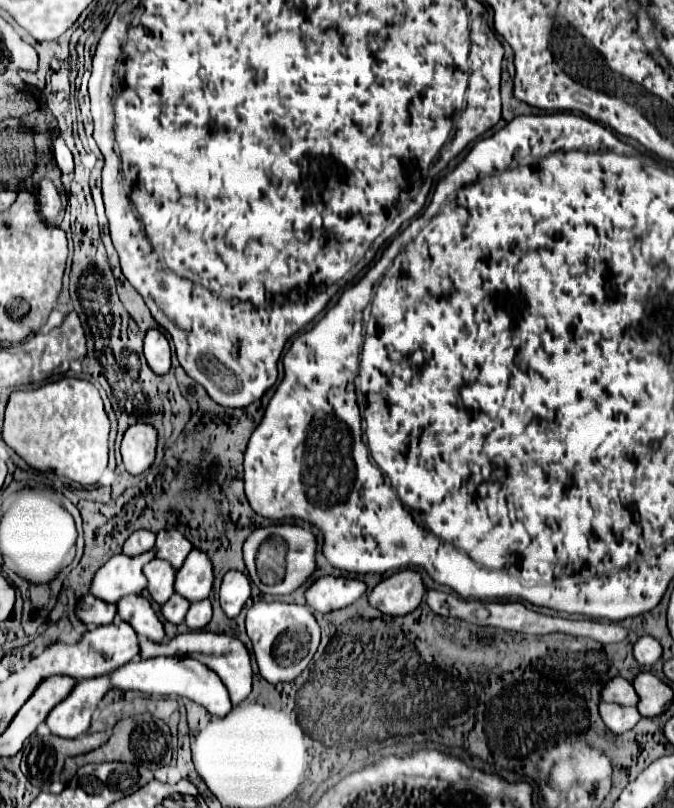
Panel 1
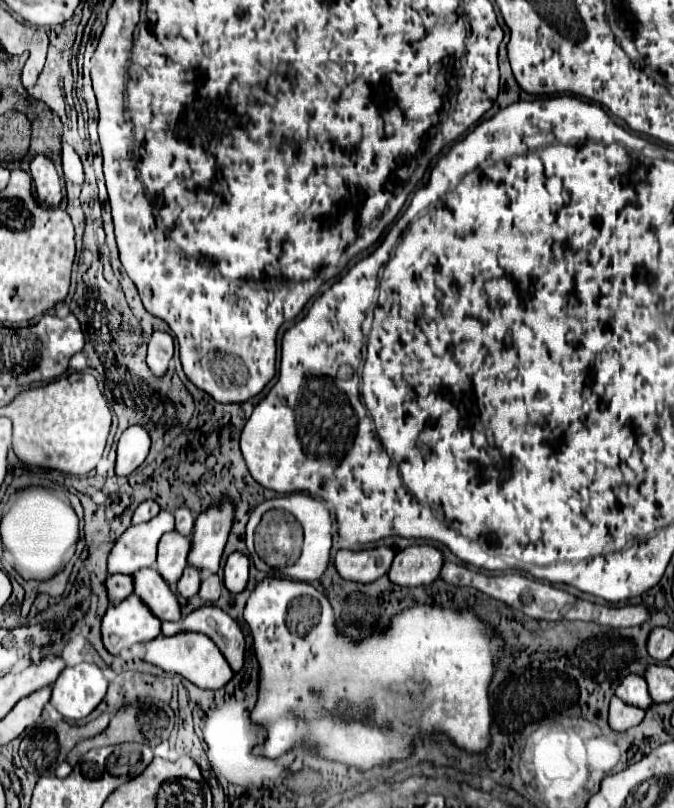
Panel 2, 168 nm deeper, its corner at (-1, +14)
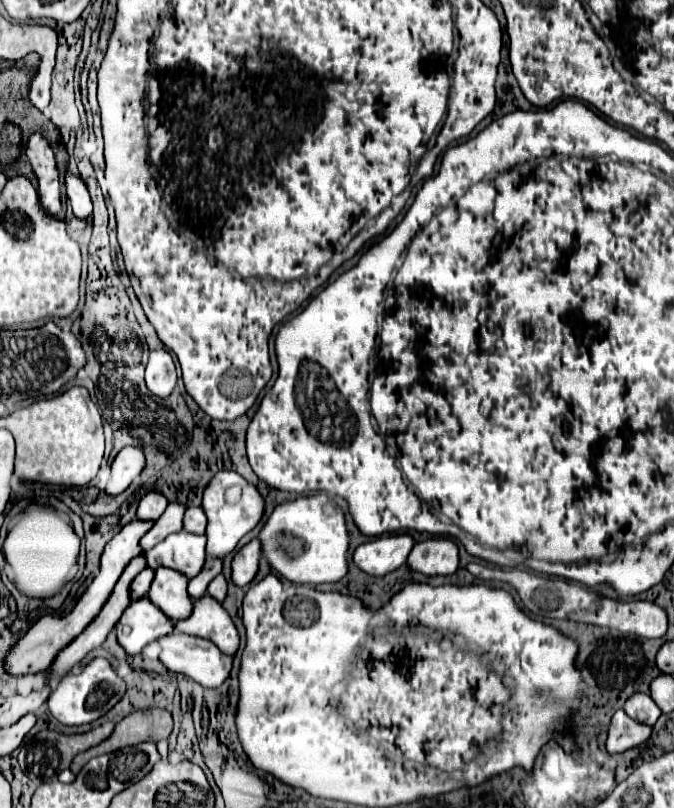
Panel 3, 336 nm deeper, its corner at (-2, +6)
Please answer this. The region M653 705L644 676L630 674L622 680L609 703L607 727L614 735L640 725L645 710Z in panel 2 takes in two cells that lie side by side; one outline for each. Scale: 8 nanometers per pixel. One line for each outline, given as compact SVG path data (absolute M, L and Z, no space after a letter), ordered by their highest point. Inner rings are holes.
M633 674L626 676L615 690L614 695L622 699L626 705L635 705L640 709L647 710L653 705L644 676Z
M614 695L609 703L607 727L612 730L614 735L625 733L625 731L640 725L644 716L644 709L640 709L635 705L626 705L622 699L619 699Z

